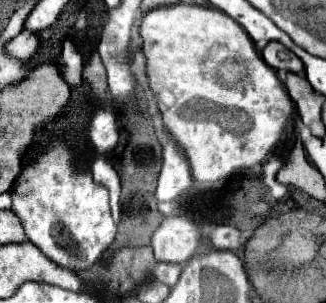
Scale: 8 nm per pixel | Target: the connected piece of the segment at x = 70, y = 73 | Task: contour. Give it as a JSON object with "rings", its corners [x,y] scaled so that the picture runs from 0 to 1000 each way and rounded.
{"rings":[[[212,125],[212,139],[199,145],[199,185],[187,191],[187,231],[193,231],[193,257],[206,277],[218,284],[242,284],[248,277],[248,178],[236,178],[230,139]]]}

